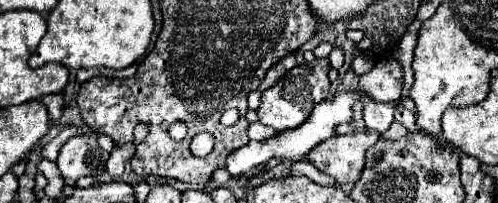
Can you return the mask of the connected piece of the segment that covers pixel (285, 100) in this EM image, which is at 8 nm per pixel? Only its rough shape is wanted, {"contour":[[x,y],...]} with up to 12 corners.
{"contour":[[328,59],[262,91],[258,121],[294,129],[328,97]]}

